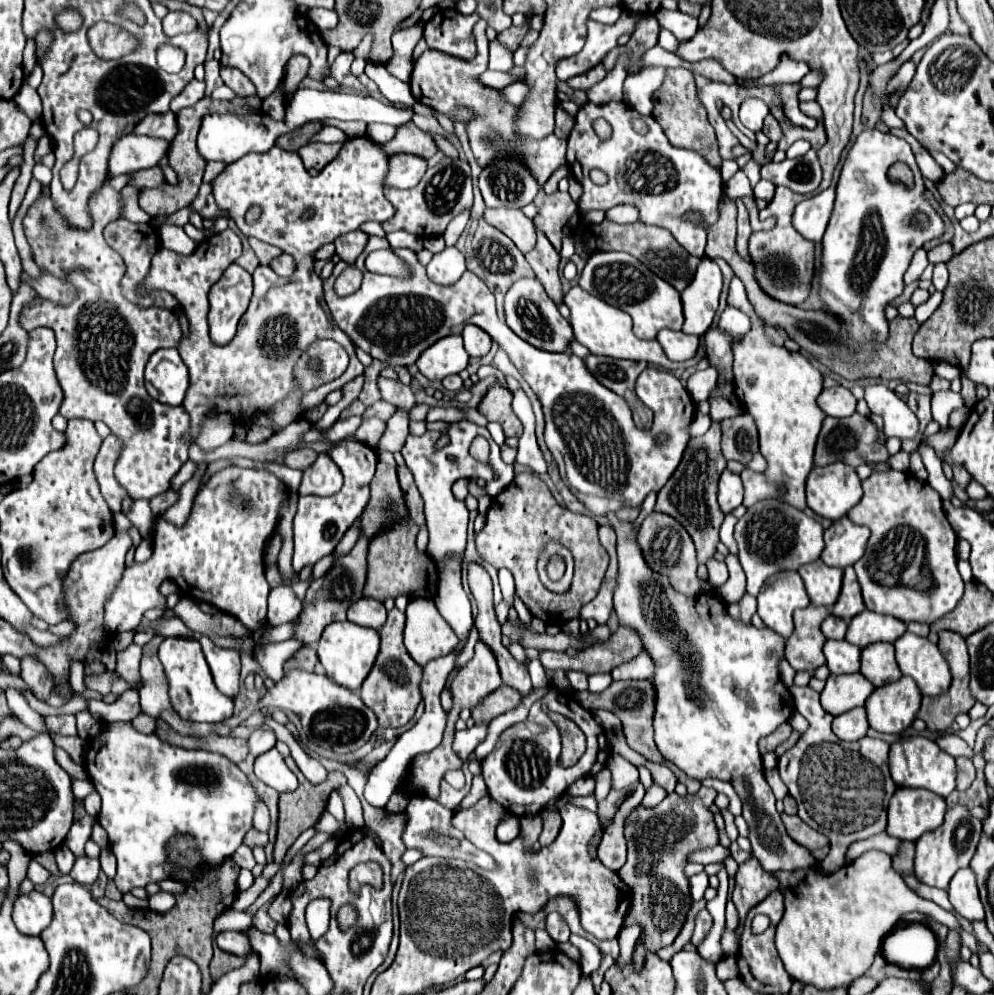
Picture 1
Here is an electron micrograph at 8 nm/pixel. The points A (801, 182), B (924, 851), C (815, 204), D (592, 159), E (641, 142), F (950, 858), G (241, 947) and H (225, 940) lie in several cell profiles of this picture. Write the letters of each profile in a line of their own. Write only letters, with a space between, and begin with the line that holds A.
A
B F
C
D E
G H

